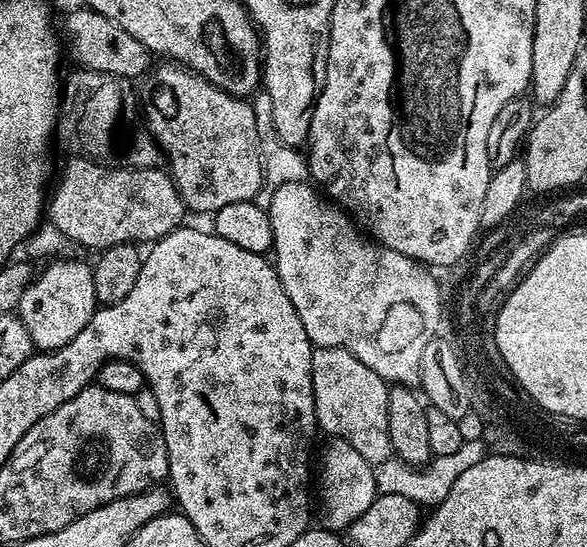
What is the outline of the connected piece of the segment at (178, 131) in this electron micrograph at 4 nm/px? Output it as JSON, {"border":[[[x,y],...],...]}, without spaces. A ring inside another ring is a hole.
{"border":[[[166,62],[151,71],[145,79],[146,102],[150,109],[146,116],[151,126],[150,132],[158,147],[169,162],[168,170],[174,184],[181,194],[187,209],[213,214],[229,203],[254,200],[265,183],[265,171],[262,167],[262,141],[256,130],[253,105],[243,97],[228,95],[222,88],[208,82],[189,68]]]}

